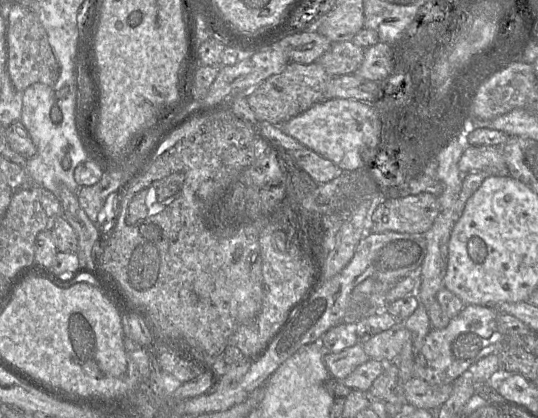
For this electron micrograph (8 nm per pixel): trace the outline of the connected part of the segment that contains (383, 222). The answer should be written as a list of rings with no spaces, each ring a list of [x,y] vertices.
[[[430,193],[386,198],[371,216],[371,232],[425,234],[440,213],[440,201]]]

